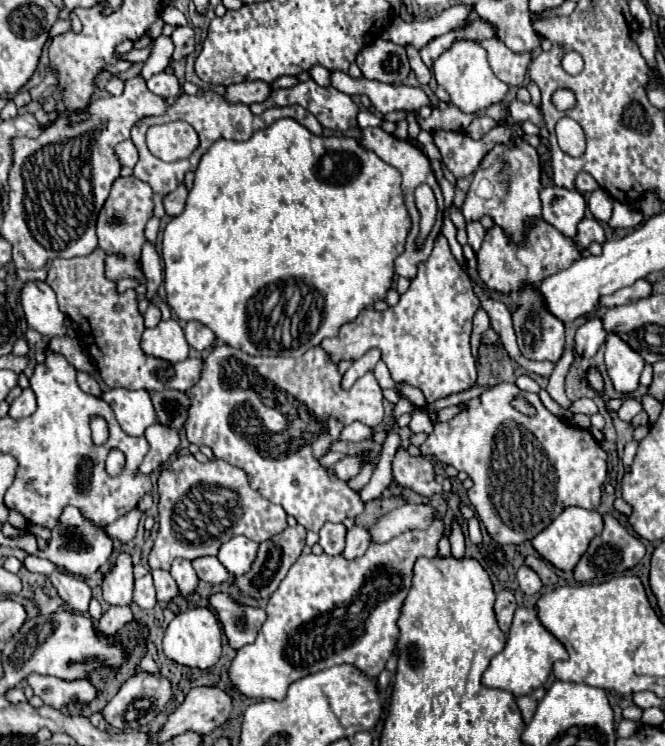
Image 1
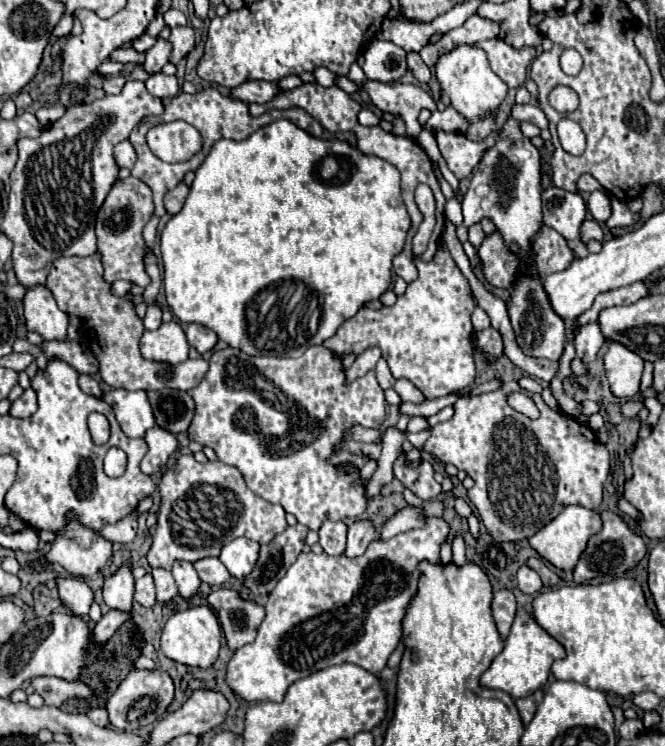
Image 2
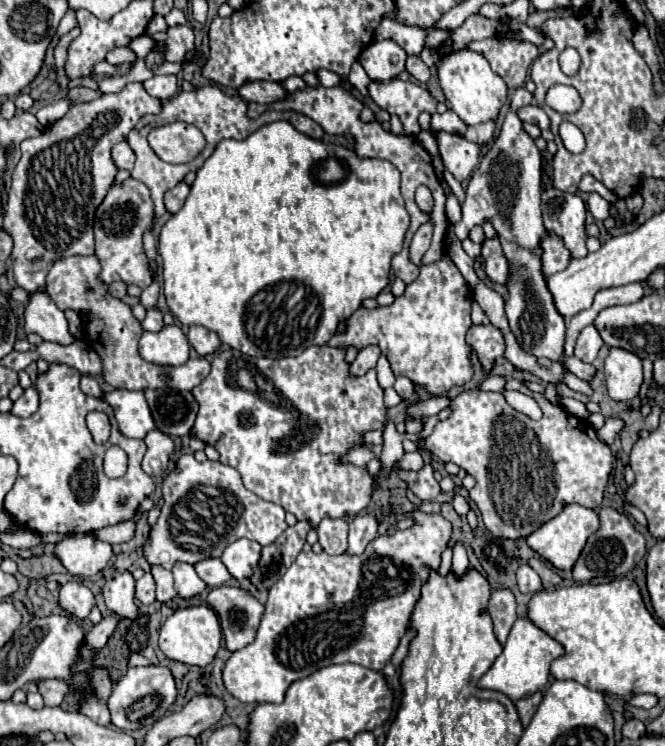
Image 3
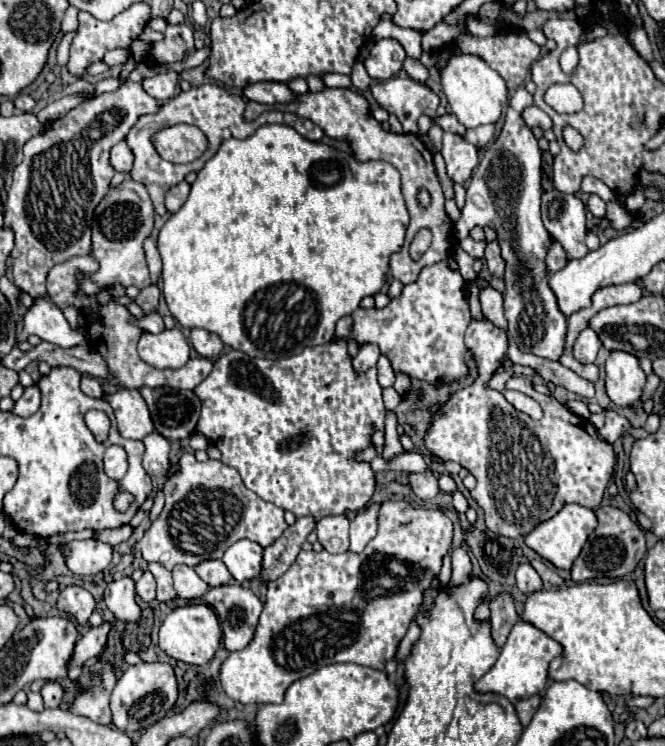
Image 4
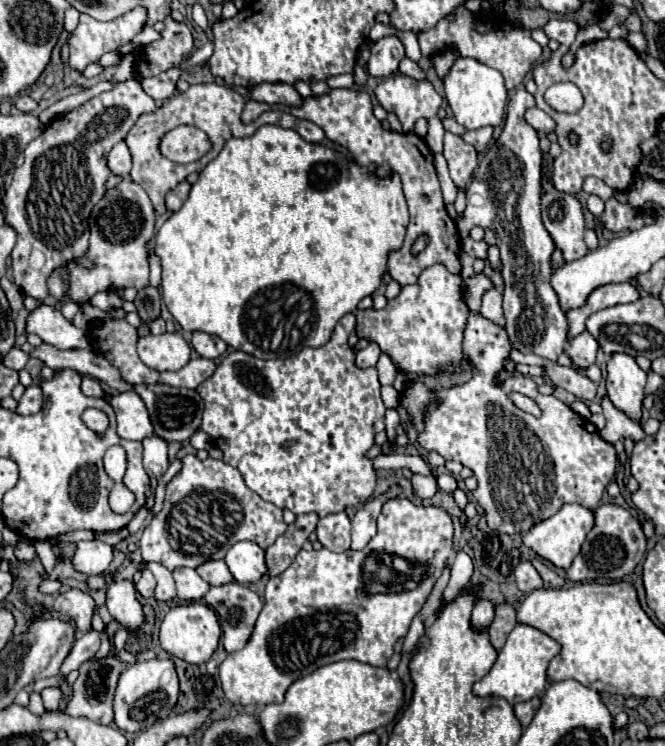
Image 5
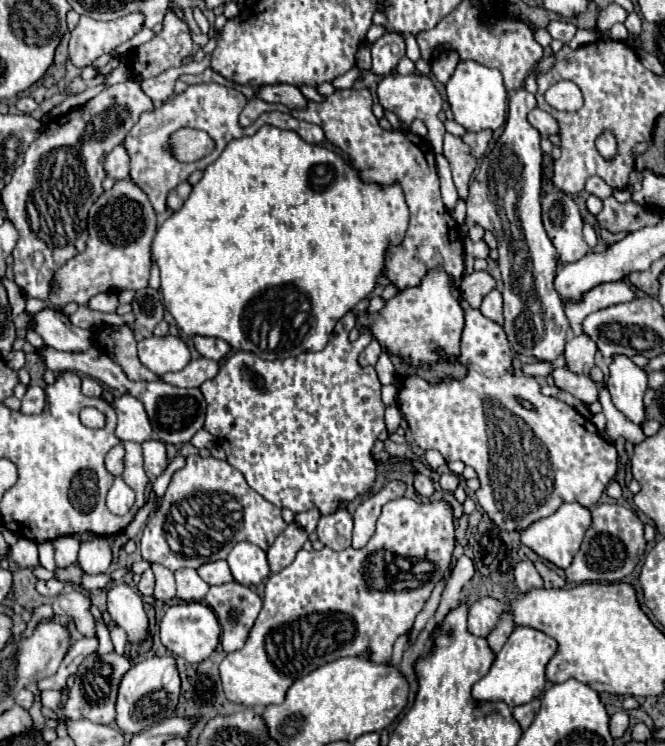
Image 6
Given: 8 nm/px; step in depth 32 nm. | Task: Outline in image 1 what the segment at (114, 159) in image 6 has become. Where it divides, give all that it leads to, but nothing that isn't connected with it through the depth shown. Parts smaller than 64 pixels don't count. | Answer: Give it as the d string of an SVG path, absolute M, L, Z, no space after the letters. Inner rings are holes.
M130 140L120 142L114 150L116 150L116 156L118 156L118 160L120 160L122 166L134 168L134 164L136 164L136 160L138 160L138 152L136 152L136 146L134 146Z

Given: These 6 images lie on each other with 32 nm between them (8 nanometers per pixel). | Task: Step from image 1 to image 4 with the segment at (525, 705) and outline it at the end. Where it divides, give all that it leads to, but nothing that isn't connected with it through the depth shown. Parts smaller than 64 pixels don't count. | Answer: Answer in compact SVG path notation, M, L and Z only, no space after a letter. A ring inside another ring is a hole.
M534 696L534 698L528 698L528 700L520 700L520 702L514 706L514 708L516 708L516 714L518 714L518 718L520 718L520 724L522 724L524 728L530 724L530 720L532 720L536 708L538 708L538 702L540 702L540 698Z

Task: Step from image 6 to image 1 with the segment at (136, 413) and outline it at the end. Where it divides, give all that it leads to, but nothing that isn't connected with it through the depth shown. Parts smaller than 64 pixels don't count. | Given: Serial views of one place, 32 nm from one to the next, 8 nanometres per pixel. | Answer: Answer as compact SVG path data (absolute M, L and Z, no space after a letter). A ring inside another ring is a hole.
M112 388L102 394L102 400L112 406L120 428L128 436L144 436L144 430L156 422L156 412L146 390Z

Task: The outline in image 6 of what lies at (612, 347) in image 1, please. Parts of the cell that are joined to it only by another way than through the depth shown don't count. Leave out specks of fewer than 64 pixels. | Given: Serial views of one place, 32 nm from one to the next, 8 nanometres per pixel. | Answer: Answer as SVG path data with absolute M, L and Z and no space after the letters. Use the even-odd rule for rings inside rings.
M616 356L610 364L606 386L612 394L616 410L620 410L632 424L642 426L646 422L646 408L642 402L642 396L648 388L646 372L638 368L628 356Z

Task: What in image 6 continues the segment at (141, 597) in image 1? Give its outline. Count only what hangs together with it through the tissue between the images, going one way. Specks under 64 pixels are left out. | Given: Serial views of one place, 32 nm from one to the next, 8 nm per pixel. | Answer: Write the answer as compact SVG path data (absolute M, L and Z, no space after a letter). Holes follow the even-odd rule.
M146 570L146 572L142 574L142 580L140 580L140 584L138 584L138 590L140 590L140 594L144 594L144 596L152 596L152 592L154 592L154 574L152 574L152 570Z

